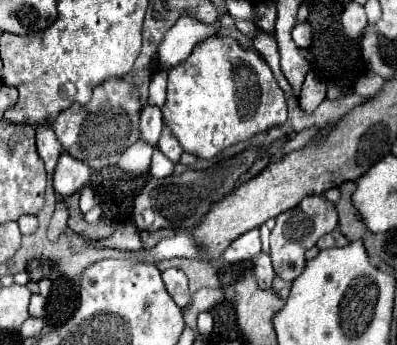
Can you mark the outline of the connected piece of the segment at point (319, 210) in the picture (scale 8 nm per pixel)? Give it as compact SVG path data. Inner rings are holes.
M309 195L297 207L281 213L277 217L275 229L271 231L271 253L269 253L273 259L273 269L277 277L285 281L297 279L305 267L305 251L311 249L321 235L331 233L335 225L337 225L335 205L327 201L323 195Z

